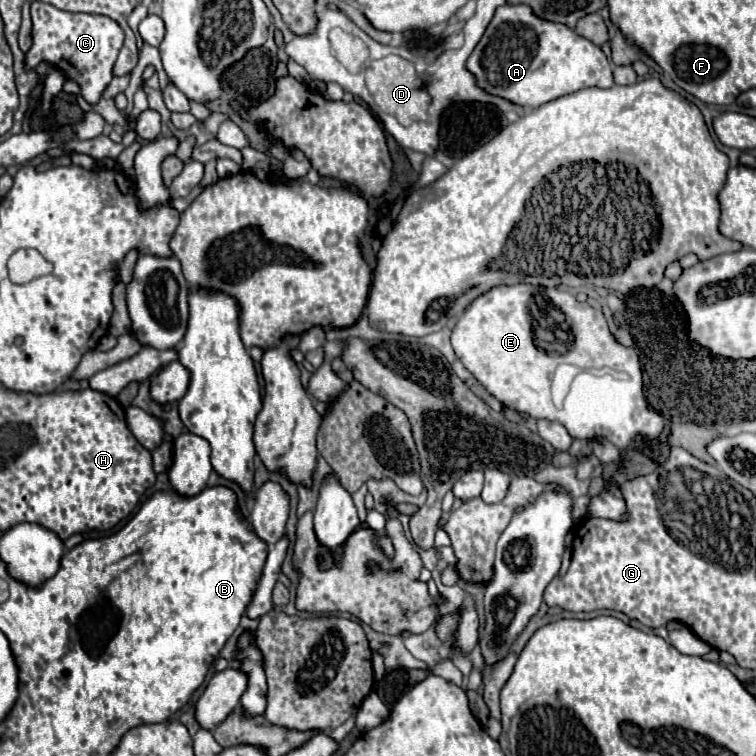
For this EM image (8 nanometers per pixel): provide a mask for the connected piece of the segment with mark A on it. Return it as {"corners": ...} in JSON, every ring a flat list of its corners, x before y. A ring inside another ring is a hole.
{"corners":[[505,3,497,7,487,31,467,59,467,71,475,75,485,93,521,107,541,107,579,89,609,89,613,85,611,65,597,45,573,33,567,25,537,17,529,5]]}

